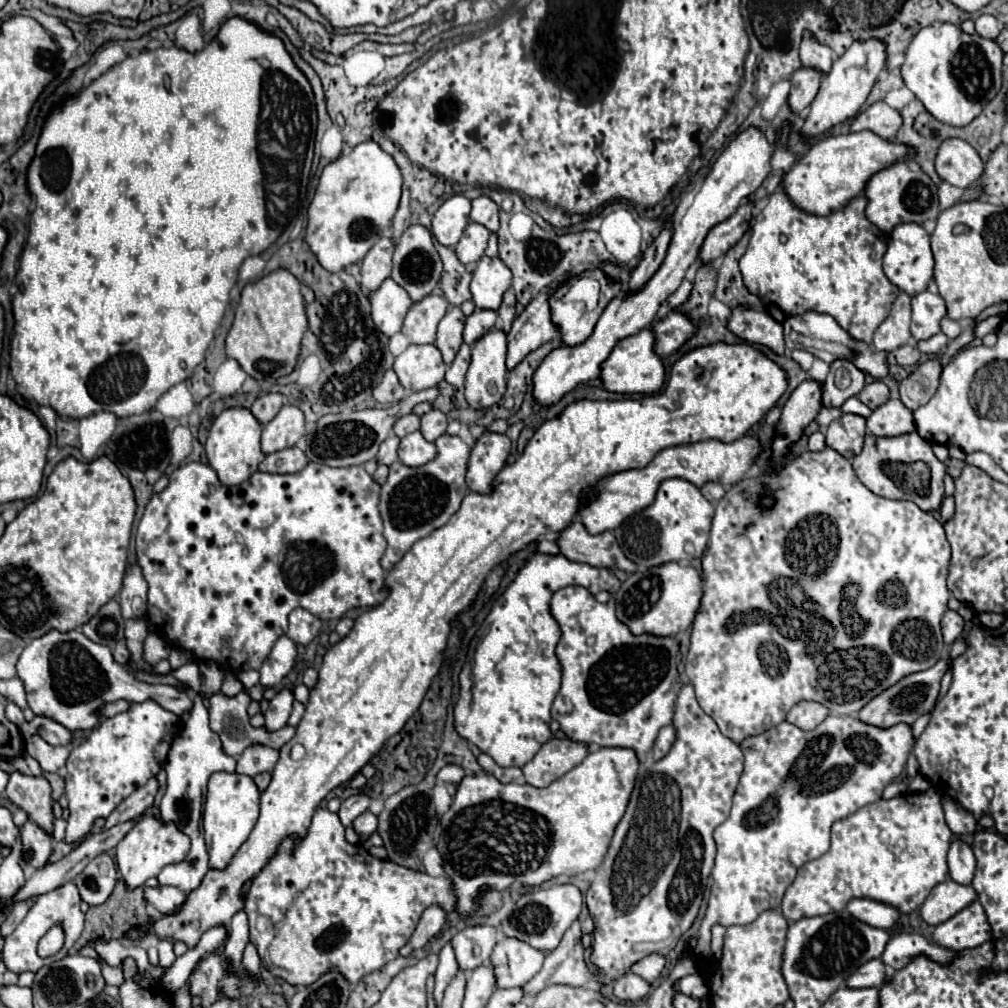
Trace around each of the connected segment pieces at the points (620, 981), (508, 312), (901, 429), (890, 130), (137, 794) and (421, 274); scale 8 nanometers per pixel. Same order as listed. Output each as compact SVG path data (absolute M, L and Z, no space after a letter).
M626 972L624 976L614 980L614 994L618 1000L636 1002L642 996L646 996L648 992L650 992L650 984L632 972Z
M508 290L508 292L504 294L504 302L502 302L498 314L500 314L502 330L508 334L508 332L510 332L510 326L512 326L512 322L514 322L514 316L516 316L516 298L514 298L512 290Z
M890 398L872 412L872 416L866 420L866 430L868 434L890 438L898 434L910 434L916 428L912 412L900 402L900 398Z
M876 102L852 120L850 132L872 130L878 136L882 136L886 140L892 140L896 136L896 132L900 130L900 126L902 126L900 112L890 108L886 102Z
M154 776L154 778L150 778L150 782L146 782L146 786L140 786L138 790L134 790L134 794L130 794L128 798L124 798L122 804L106 818L104 830L112 828L112 826L116 826L120 822L140 818L152 806L158 788L160 788L160 784L158 784L158 780Z
M410 226L402 238L396 244L394 250L394 268L392 268L392 280L402 286L414 302L420 302L424 296L428 296L434 286L438 284L442 274L442 260L434 248L432 234L424 226Z

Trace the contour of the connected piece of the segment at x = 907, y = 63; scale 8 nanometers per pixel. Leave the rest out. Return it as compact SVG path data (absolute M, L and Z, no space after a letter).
M934 22L912 38L902 64L902 78L936 120L962 128L1002 90L1002 56L1004 52L994 40L964 34L954 24Z

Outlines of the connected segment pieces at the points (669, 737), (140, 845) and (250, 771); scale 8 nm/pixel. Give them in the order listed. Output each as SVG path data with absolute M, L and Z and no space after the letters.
M666 726L660 730L656 742L654 742L654 760L660 760L668 754L668 750L672 748L674 744L674 738L676 738L676 730L674 726Z
M142 816L134 828L116 846L116 866L128 890L140 888L148 878L156 878L158 872L174 862L184 862L190 850L190 838L176 828L176 824L164 824L158 818Z
M252 744L238 756L236 772L246 776L256 776L260 772L272 772L276 762L278 762L278 750L262 744Z

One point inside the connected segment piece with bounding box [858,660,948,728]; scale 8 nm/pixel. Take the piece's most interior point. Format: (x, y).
(916, 694)

